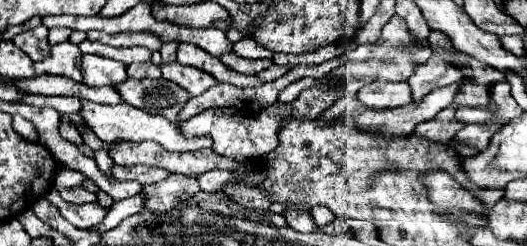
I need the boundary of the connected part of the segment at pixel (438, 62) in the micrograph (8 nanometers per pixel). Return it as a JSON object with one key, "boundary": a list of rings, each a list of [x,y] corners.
{"boundary":[[[431,57],[425,65],[417,67],[415,75],[411,75],[407,83],[411,85],[413,99],[419,101],[423,99],[423,95],[431,93],[435,87],[455,83],[459,79],[463,79],[463,73],[453,63],[445,61],[443,57]]]}

